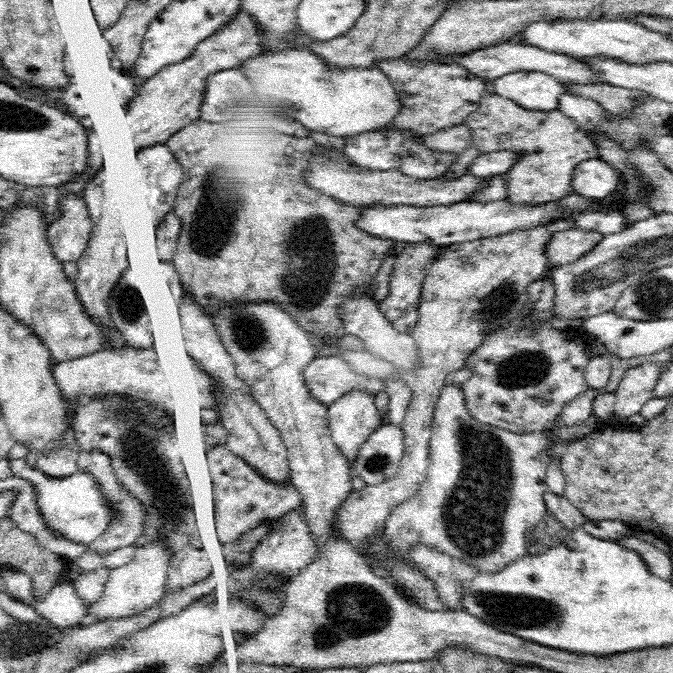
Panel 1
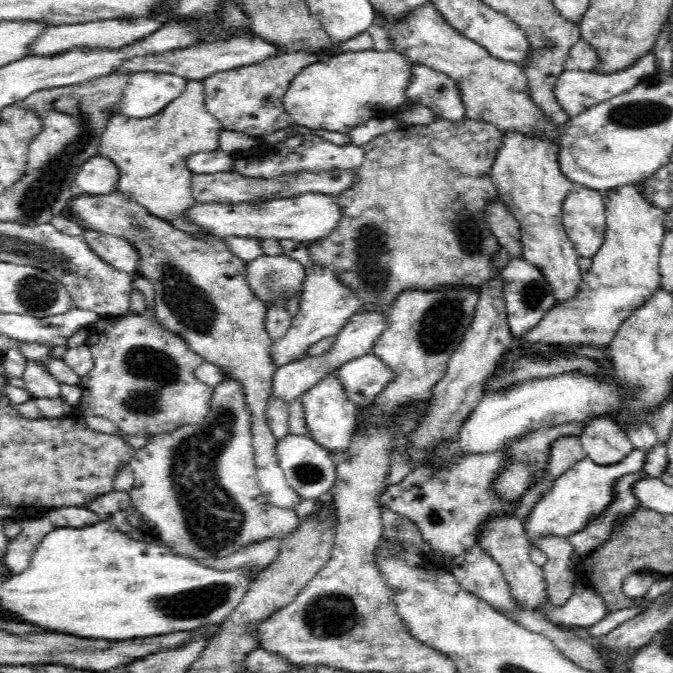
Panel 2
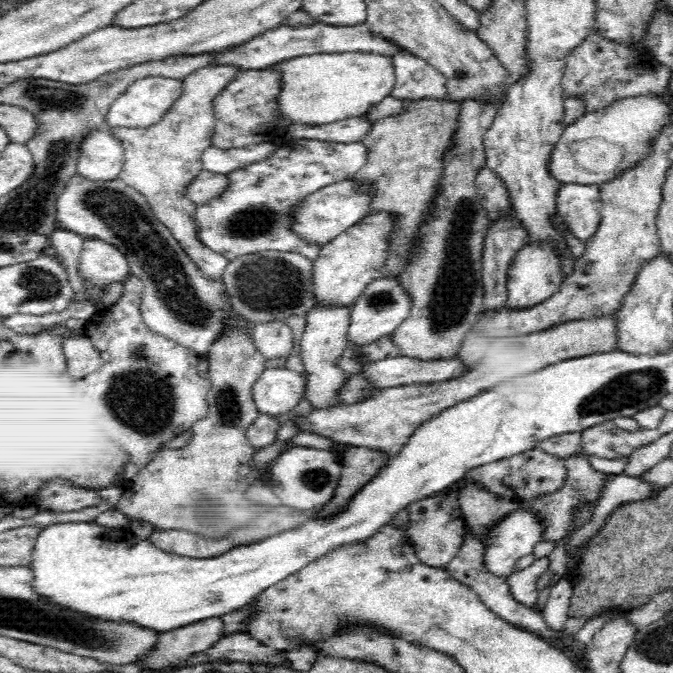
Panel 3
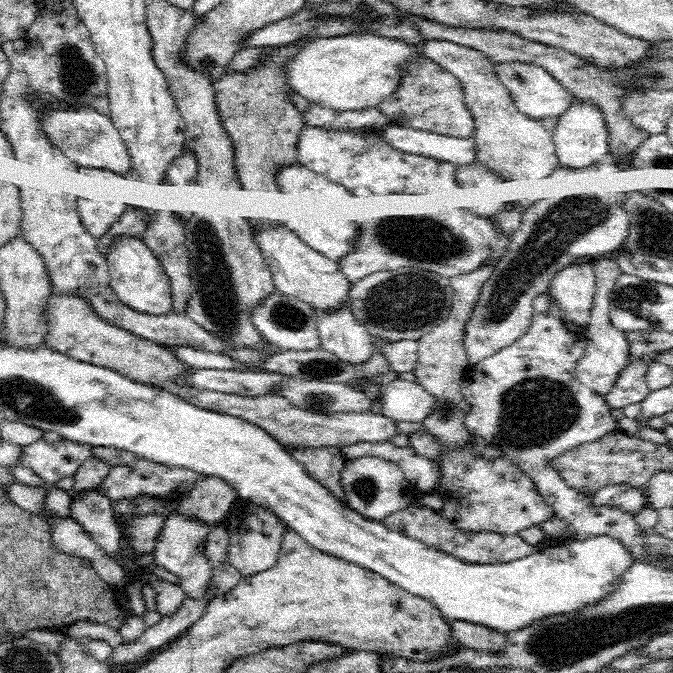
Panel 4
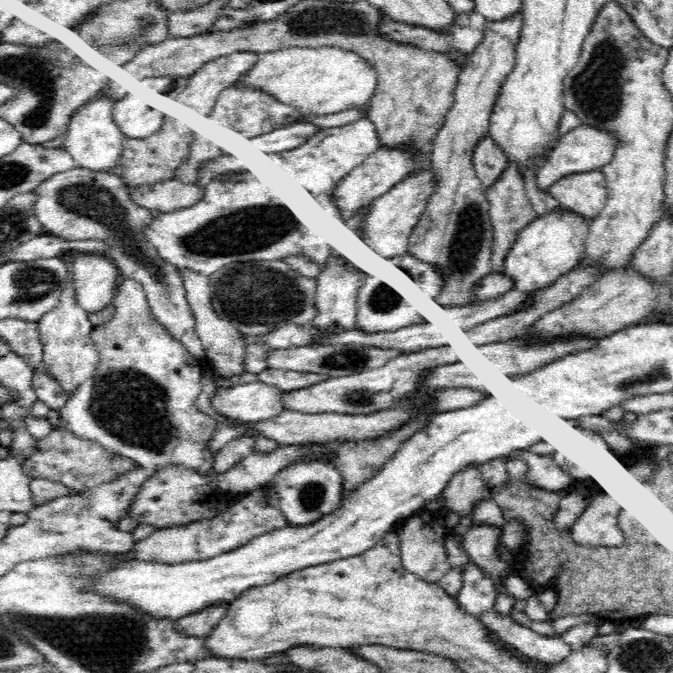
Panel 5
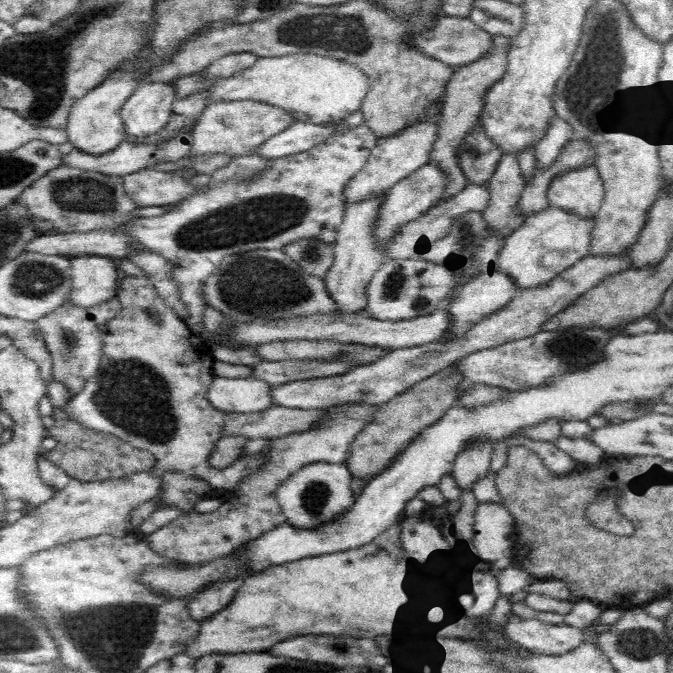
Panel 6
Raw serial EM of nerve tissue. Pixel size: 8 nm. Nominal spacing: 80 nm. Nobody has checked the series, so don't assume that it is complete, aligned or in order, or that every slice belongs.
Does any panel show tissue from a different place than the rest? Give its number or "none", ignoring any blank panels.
none

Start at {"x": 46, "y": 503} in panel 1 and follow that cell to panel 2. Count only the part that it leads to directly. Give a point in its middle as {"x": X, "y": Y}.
{"x": 588, "y": 489}

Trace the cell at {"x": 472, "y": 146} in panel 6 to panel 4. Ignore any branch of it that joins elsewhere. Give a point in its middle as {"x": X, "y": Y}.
{"x": 181, "y": 174}

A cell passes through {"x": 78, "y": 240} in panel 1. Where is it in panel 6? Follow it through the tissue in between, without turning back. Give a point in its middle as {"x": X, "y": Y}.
{"x": 582, "y": 191}

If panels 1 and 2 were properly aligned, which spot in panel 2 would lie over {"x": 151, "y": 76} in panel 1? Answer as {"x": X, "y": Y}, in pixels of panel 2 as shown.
{"x": 527, "y": 79}

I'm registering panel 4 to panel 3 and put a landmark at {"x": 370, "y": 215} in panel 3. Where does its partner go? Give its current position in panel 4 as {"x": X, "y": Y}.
{"x": 298, "y": 242}

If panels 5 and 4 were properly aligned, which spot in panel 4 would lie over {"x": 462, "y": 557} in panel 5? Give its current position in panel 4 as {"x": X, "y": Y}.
{"x": 217, "y": 555}

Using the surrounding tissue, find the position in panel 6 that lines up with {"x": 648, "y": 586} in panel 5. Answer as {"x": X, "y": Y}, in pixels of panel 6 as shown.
{"x": 656, "y": 575}

